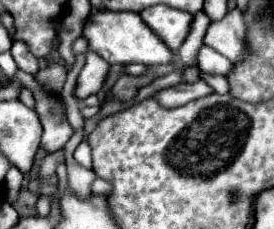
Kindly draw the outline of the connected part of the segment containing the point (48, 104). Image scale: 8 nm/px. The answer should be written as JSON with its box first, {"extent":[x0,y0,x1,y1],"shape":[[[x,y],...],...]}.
{"extent":[16,71,74,153],"shape":[[[18,71],[16,79],[22,81],[24,87],[28,87],[34,93],[36,113],[38,113],[40,123],[44,127],[42,149],[46,153],[54,153],[54,151],[64,149],[64,145],[68,143],[68,139],[72,137],[74,131],[66,119],[66,111],[64,111],[64,105],[62,105],[58,93],[52,91],[50,87],[42,85],[40,81],[36,81],[34,75]]]}

